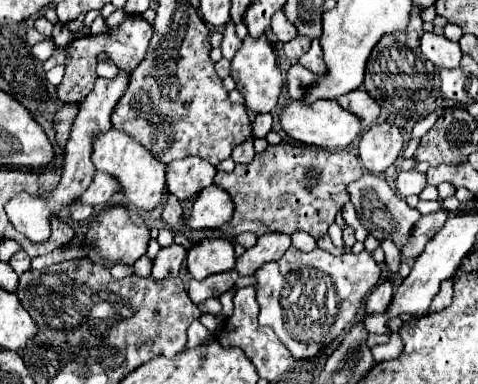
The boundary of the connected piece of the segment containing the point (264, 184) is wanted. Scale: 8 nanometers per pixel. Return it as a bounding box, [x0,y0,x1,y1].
[215,141,363,239]

